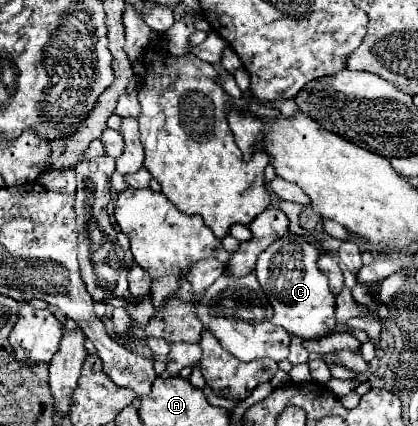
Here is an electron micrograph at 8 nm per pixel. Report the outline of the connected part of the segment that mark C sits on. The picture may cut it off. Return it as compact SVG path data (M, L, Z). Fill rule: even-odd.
M289 231L287 235L283 235L275 243L271 243L259 255L257 269L255 269L255 275L257 275L259 283L261 283L261 289L265 291L269 303L275 309L273 323L275 325L281 325L285 331L289 331L293 335L299 335L303 339L323 337L323 335L329 335L335 329L335 297L333 297L333 293L331 293L329 285L327 285L327 275L317 265L317 259L319 257L321 257L321 251L313 243L309 243L307 239L303 239L297 233L291 233Z

